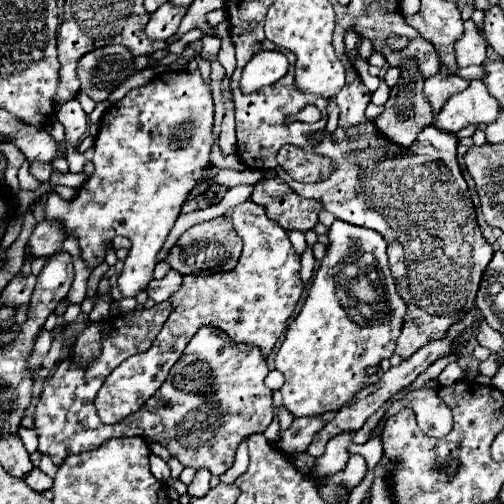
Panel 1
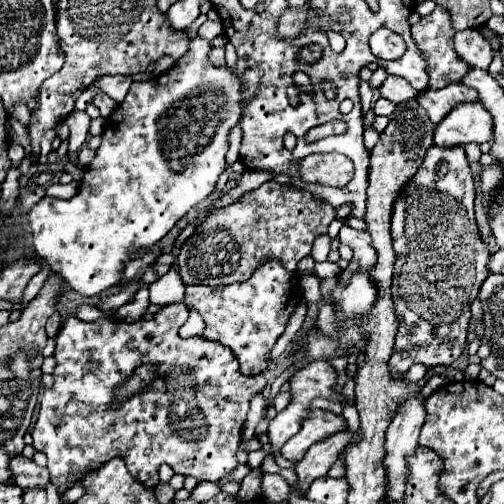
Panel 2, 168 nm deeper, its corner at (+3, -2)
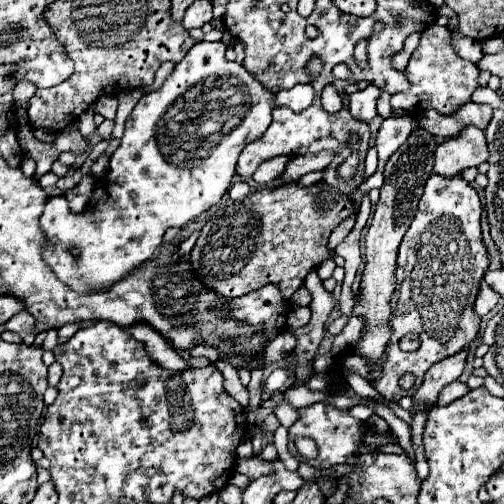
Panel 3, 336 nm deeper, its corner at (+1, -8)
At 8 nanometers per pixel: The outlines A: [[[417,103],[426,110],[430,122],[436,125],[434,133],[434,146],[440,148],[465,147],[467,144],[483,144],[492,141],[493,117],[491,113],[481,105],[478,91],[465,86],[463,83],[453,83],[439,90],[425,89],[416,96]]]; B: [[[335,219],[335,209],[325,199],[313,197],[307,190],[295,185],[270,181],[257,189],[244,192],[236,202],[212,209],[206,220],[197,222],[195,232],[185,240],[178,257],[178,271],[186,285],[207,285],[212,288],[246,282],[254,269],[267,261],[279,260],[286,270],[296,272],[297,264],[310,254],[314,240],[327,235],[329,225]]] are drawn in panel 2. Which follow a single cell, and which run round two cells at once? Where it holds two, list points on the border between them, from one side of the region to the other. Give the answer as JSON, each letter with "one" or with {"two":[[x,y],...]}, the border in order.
{"A":{"two":[[479,101],[466,101],[457,104],[436,125]]},"B":"one"}

